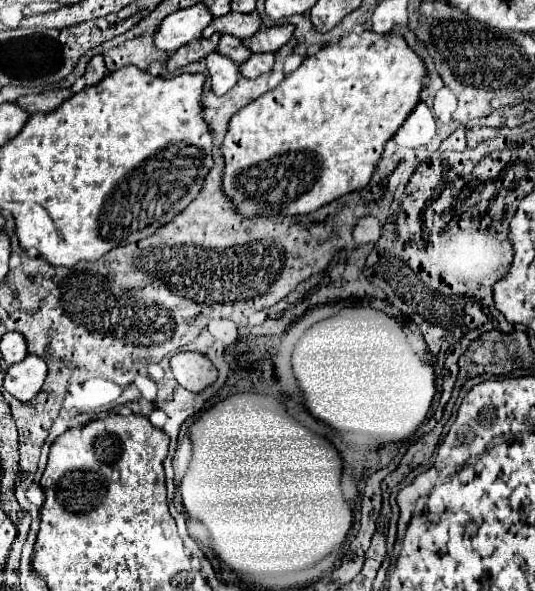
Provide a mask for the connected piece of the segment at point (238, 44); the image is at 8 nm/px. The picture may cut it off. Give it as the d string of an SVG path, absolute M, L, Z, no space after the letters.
M222 35L220 39L220 51L228 57L232 57L236 63L244 63L250 53L248 53L248 47L242 45L242 41L238 37L232 37L232 35Z

